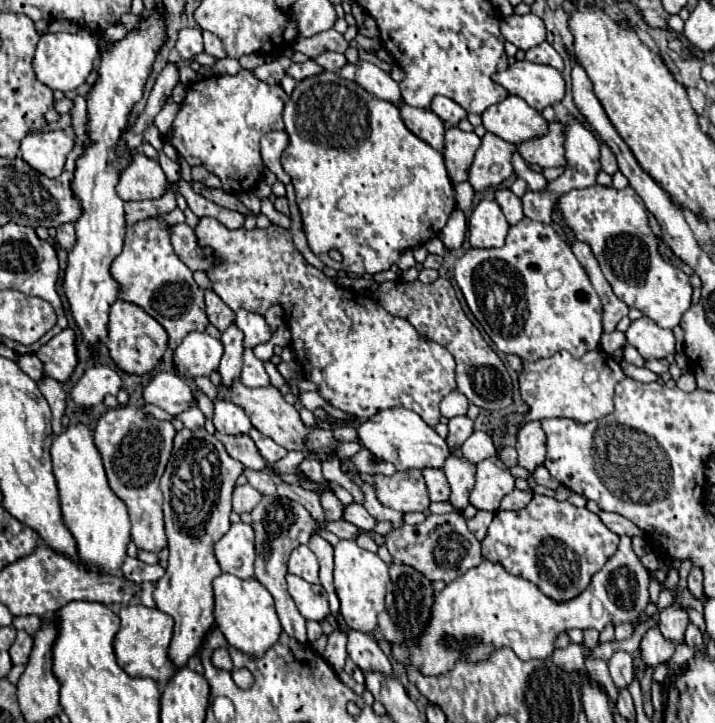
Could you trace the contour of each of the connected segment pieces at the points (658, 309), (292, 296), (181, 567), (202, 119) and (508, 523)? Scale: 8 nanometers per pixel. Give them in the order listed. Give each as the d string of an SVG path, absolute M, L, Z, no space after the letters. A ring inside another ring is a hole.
M601 185L571 189L563 193L555 205L575 239L591 247L613 293L627 307L643 311L643 315L651 317L661 327L673 329L679 325L683 313L691 307L693 289L689 285L689 275L659 253L659 239L653 235L647 221L649 211L631 187L623 191Z
M201 217L195 227L197 243L201 247L211 247L217 261L213 269L207 271L211 289L233 309L247 309L263 315L271 305L283 307L283 321L291 331L291 351L295 361L301 365L305 379L319 387L319 395L339 411L345 411L357 419L369 419L373 413L389 407L405 407L421 415L421 419L435 427L441 419L439 403L445 395L455 389L455 361L451 353L439 343L423 339L415 327L391 315L381 303L361 297L355 291L343 289L335 279L327 277L323 271L309 265L303 255L295 249L291 233L279 225L269 225L267 229L227 229L213 217Z
M185 427L177 431L171 461L161 477L169 565L153 591L157 607L175 619L175 631L169 645L169 659L175 669L187 665L213 629L211 581L221 575L213 545L229 531L231 493L241 473L243 465L231 459L225 447L205 429L191 431Z
M241 69L237 75L207 77L189 85L181 109L173 121L167 141L189 161L205 165L223 181L231 193L255 187L265 165L259 153L259 139L269 131L283 129L283 107L287 93L281 85L271 87L259 81L253 71Z
M533 495L527 507L519 511L497 511L493 523L489 525L487 537L481 541L483 557L487 561L503 565L511 575L519 575L539 587L543 595L561 603L577 597L587 589L591 577L607 563L607 559L617 551L619 537L609 531L601 519L587 507L575 507L569 501L557 501L555 497Z

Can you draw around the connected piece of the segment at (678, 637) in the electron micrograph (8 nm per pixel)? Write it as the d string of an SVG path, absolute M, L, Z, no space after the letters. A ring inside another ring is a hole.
M675 603L675 605L667 607L665 611L661 611L657 629L661 631L661 635L665 637L665 641L671 641L671 643L679 645L679 643L683 643L683 635L685 635L687 625L689 625L687 611L679 609L679 605Z

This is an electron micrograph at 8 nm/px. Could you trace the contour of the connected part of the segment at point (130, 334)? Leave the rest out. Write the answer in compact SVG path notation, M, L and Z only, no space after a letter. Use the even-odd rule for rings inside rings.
M117 299L111 305L109 313L109 325L107 325L107 349L115 365L131 375L145 375L155 369L155 365L161 361L163 353L167 351L167 333L165 329L149 317L141 307Z

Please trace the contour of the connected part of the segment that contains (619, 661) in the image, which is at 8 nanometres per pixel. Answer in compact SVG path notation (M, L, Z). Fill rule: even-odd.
M615 651L609 659L609 671L619 689L627 687L633 679L633 657L627 651Z

